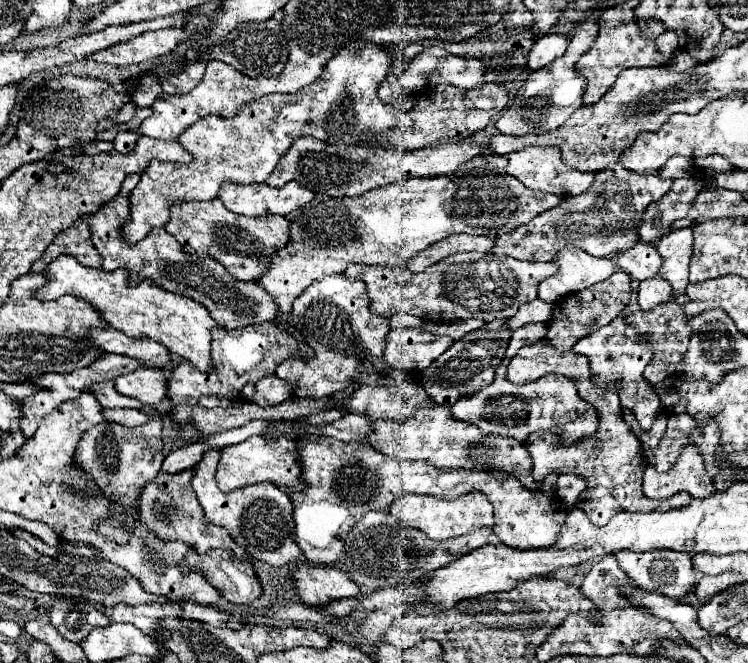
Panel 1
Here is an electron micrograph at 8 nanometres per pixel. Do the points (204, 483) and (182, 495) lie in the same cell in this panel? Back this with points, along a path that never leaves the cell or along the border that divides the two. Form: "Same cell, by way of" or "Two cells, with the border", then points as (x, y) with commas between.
Two cells, with the border (195, 470), (191, 486), (202, 506), (204, 521), (223, 527), (228, 531), (229, 536), (240, 547), (244, 547), (246, 551)

